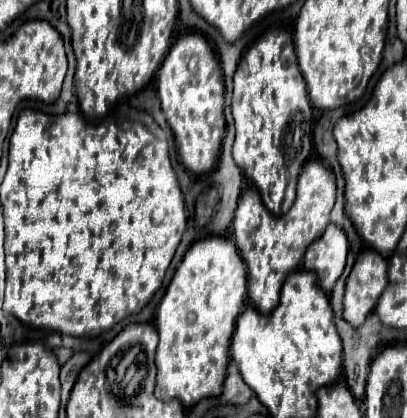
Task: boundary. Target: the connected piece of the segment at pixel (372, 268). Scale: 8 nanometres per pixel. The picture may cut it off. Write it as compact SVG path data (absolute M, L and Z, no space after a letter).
M375 250L359 254L343 296L343 318L353 328L359 328L373 312L387 282L387 260Z

